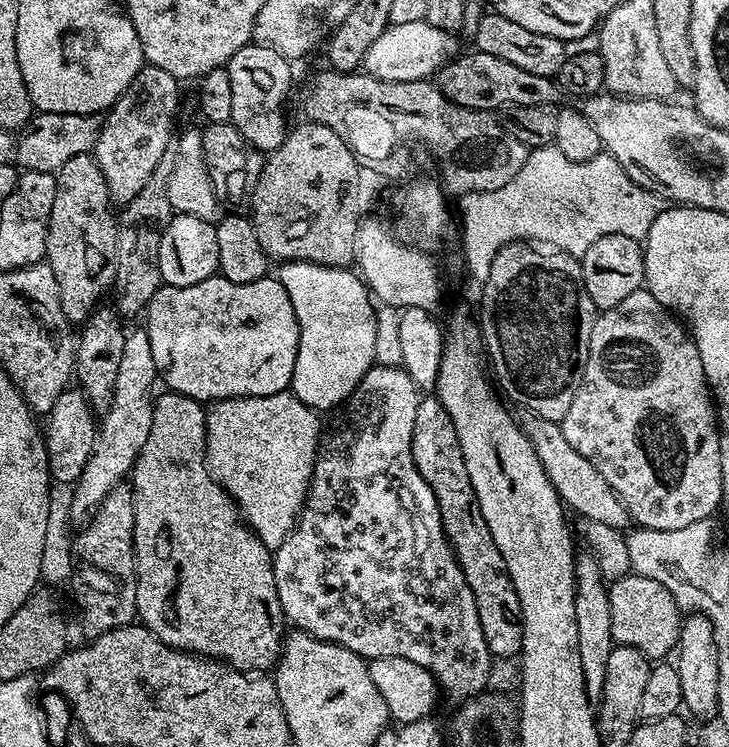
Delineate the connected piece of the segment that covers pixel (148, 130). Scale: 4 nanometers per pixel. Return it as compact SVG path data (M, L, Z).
M148 64L129 80L124 93L107 109L94 155L117 205L128 204L130 198L150 182L150 174L154 174L154 166L158 166L158 158L162 158L166 146L173 139L172 119L180 108L180 88L181 81L166 74L166 70L158 70L158 66Z

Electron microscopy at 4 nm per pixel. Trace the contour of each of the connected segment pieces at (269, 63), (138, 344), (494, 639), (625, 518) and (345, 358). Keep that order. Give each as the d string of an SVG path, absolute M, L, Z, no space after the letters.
M249 42L228 59L226 67L230 74L231 124L259 152L267 154L278 150L290 128L284 117L284 107L288 104L288 91L292 88L293 65L285 56L278 54L278 50Z
M129 331L124 338L122 346L122 363L118 366L118 379L114 382L114 402L110 402L110 410L103 413L98 424L96 434L96 451L90 454L90 462L86 462L86 470L82 470L78 483L71 489L72 505L68 508L68 516L76 523L76 526L83 526L92 519L98 510L102 498L110 494L118 485L129 479L133 466L136 465L138 454L145 444L146 438L150 435L150 422L154 422L154 391L152 387L158 384L158 373L154 366L154 354L150 354L150 338L147 331Z
M435 394L420 396L414 414L412 453L418 466L418 474L422 474L430 490L434 490L444 533L448 536L456 561L460 563L460 569L464 571L466 582L474 594L486 646L492 651L493 657L519 657L522 622L518 594L506 570L506 562L502 562L502 554L498 554L498 546L494 546L494 538L480 513L476 495L470 486L470 478L466 474L460 443L450 422L450 414L446 414L442 402Z
M529 415L527 419L522 424L524 433L530 438L554 490L565 505L571 511L573 508L577 517L603 522L605 526L621 530L627 529L627 524L630 524L628 508L620 501L619 494L612 489L610 482L606 482L606 478L602 478L598 470L594 470L590 461L582 458L582 454L578 454L578 450L570 446L570 442L566 442L566 434L562 434L559 423L555 420L543 420L541 416Z
M290 260L281 263L279 268L278 279L286 294L290 294L290 306L294 306L300 331L298 358L294 358L290 391L307 408L335 409L343 405L358 386L358 382L362 382L365 374L376 364L376 308L373 297L363 279L347 267L331 268L325 264L311 264L305 260Z

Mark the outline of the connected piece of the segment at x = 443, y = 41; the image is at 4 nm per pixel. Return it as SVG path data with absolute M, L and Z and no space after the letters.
M424 19L418 22L402 22L401 24L389 24L388 29L378 34L378 39L366 50L366 58L362 65L363 71L369 76L385 80L386 82L414 82L435 77L440 69L457 55L457 37L446 30L438 30L438 26L430 26L430 22Z

